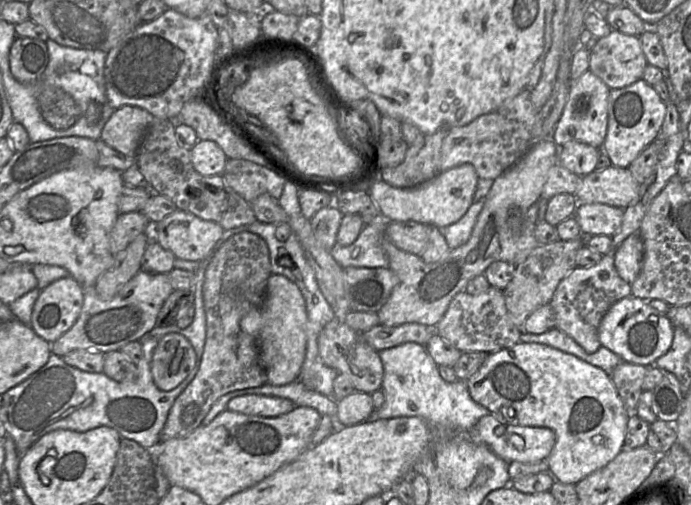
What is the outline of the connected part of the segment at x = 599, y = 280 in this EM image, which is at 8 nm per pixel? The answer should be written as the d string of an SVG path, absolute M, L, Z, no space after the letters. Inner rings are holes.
M611 250L609 253L603 255L601 261L594 266L575 267L560 281L550 302L555 314L554 328L570 336L588 353L594 353L601 347L598 329L606 312L617 301L632 295L631 284L623 280L616 271L614 265L614 252L615 250Z

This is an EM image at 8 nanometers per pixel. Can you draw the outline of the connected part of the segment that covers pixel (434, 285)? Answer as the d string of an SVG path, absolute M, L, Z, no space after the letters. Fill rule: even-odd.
M545 138L533 144L527 152L507 171L498 176L491 186L468 241L452 249L435 263L425 263L418 255L397 248L385 235L382 248L387 255L389 268L398 277L387 302L377 312L379 324L397 326L405 323L419 323L436 326L445 315L452 299L465 291L471 279L484 274L496 261L513 265L524 262L531 251L540 245L535 238L536 223L532 223L527 210L542 194L548 172L558 163L559 149L552 138ZM512 207L520 210L520 234L515 234L508 225L508 213Z

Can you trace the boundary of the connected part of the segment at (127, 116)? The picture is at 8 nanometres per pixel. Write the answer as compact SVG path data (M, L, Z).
M122 106L105 123L100 139L112 149L136 157L140 143L155 118L143 108Z

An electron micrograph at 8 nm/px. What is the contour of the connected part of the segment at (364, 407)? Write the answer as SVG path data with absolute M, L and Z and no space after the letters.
M355 391L337 401L337 422L345 427L366 421L375 408L372 395Z

